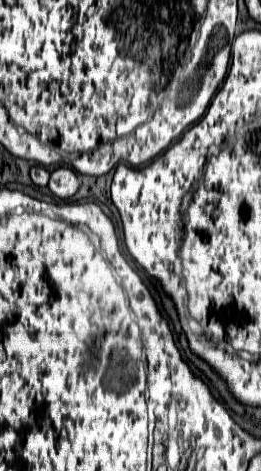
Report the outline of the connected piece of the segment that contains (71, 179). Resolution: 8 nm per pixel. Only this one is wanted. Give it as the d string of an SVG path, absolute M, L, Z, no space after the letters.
M58 167L56 171L52 171L48 189L50 189L56 197L68 199L68 197L76 195L78 187L80 187L80 181L78 181L78 175L76 175L74 169L70 169L70 167Z

